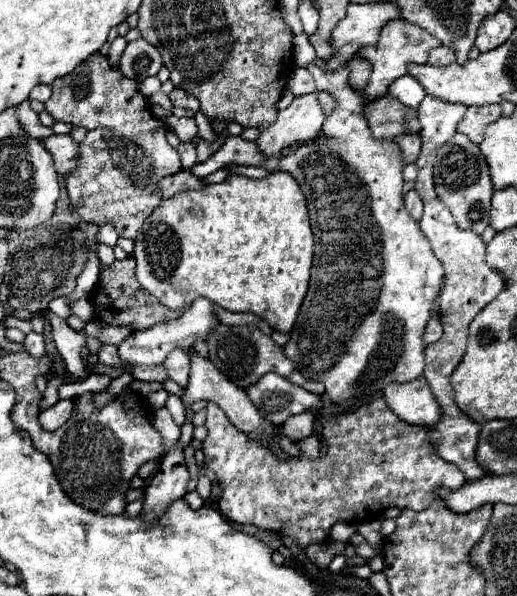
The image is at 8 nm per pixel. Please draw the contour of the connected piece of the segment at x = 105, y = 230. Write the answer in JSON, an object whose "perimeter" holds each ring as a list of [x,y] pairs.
{"perimeter":[[[100,225],[98,227],[98,243],[106,243],[106,245],[114,247],[116,239],[118,239],[118,233],[112,225]]]}

